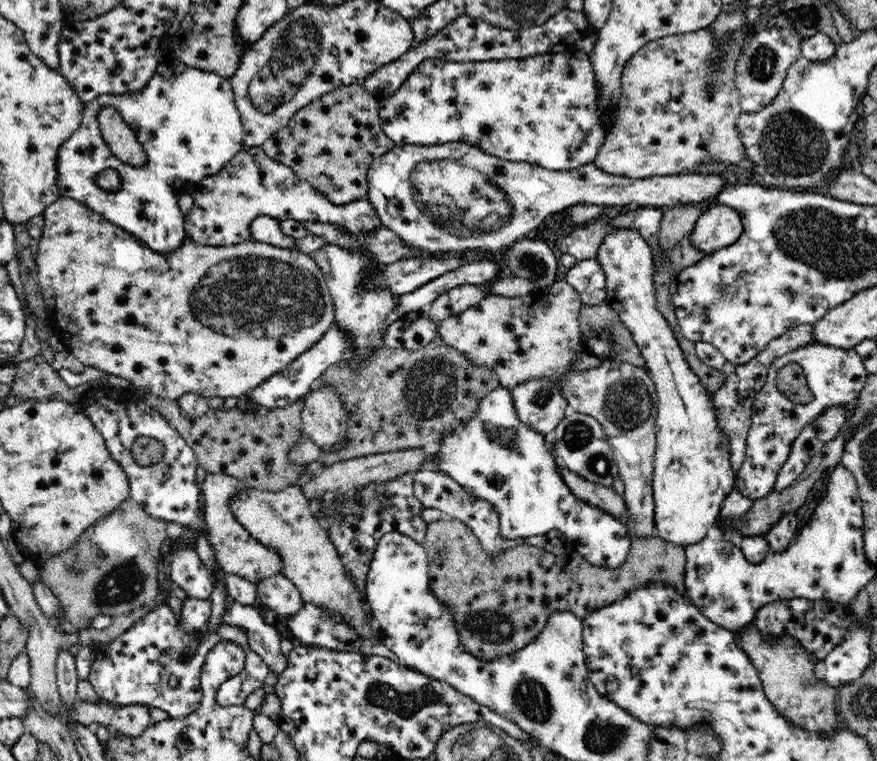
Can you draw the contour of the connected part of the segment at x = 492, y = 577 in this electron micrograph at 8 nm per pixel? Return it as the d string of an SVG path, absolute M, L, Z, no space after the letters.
M441 518L427 523L426 538L423 542L427 552L431 590L440 603L450 606L452 619L459 628L459 641L468 654L476 658L492 659L510 652L516 652L532 642L541 631L552 612L570 610L582 621L592 611L600 607L623 601L628 594L642 590L646 586L672 586L678 593L687 596L684 582L686 558L685 548L672 544L658 536L631 538L627 562L616 568L592 565L585 554L578 550L571 555L554 555L536 546L527 544L511 546L498 557L490 557L483 549L479 538L461 520Z

